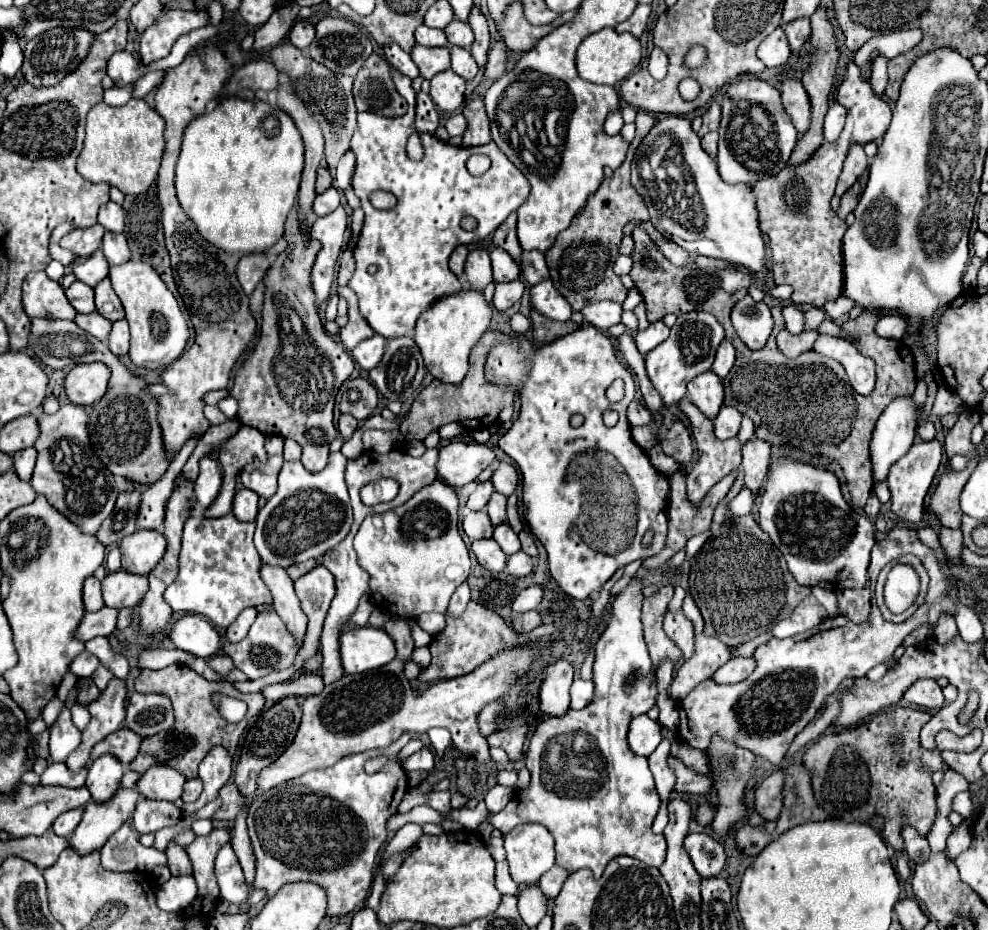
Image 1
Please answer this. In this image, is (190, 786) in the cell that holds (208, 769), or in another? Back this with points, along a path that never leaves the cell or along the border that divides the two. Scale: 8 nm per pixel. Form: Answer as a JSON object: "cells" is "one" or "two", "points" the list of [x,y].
{"cells":"two","points":[[185,804],[196,802],[199,799],[201,792],[203,791],[203,783],[202,781],[200,781],[200,778],[198,777]]}

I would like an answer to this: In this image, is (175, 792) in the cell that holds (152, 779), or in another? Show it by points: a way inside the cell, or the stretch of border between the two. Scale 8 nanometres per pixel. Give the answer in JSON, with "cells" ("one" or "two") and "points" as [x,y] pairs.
{"cells":"one","points":[[164,790]]}

